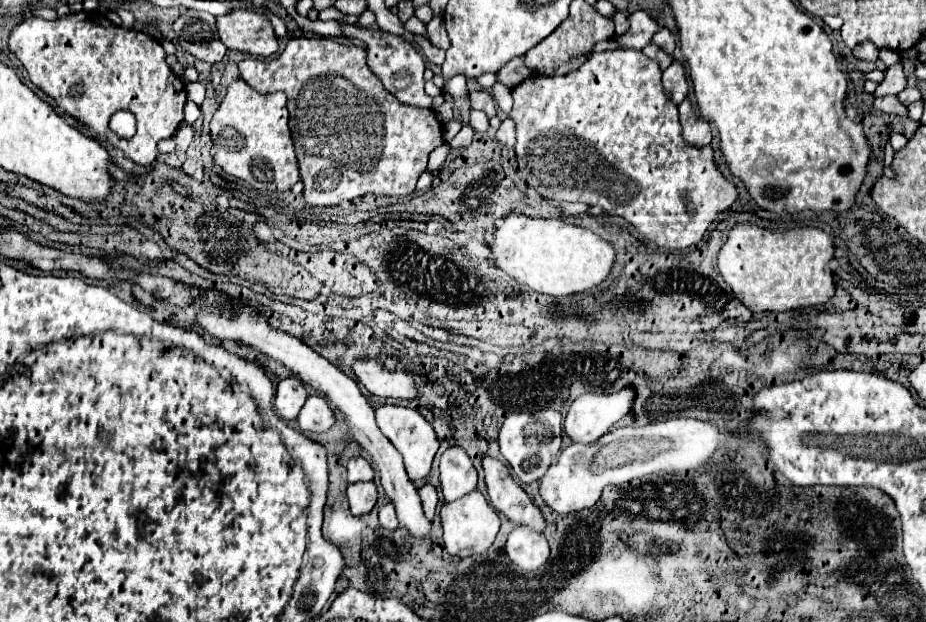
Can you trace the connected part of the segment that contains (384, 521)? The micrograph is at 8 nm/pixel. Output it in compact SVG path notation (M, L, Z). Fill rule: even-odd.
M386 503L386 505L380 507L380 525L390 529L390 531L394 531L398 527L398 519L396 519L392 503Z

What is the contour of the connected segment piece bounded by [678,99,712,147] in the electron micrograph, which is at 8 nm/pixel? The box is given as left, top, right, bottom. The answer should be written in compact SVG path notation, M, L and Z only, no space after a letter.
M684 99L680 105L678 105L678 111L680 111L680 125L682 125L682 135L684 139L694 145L694 147L706 147L710 145L712 141L712 133L710 133L710 127L706 121L698 119L694 115L694 109L690 105L688 99Z

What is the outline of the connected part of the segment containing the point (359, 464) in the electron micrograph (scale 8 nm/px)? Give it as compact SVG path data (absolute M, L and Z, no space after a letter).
M352 457L348 461L348 483L372 481L372 477L374 477L374 471L364 457Z

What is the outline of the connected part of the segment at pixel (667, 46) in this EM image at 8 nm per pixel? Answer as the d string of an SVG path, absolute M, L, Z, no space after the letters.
M660 27L660 31L652 37L652 43L658 45L658 47L662 47L668 55L672 55L672 51L674 51L674 47L676 47L676 41L674 41L672 33L670 33L666 27Z

